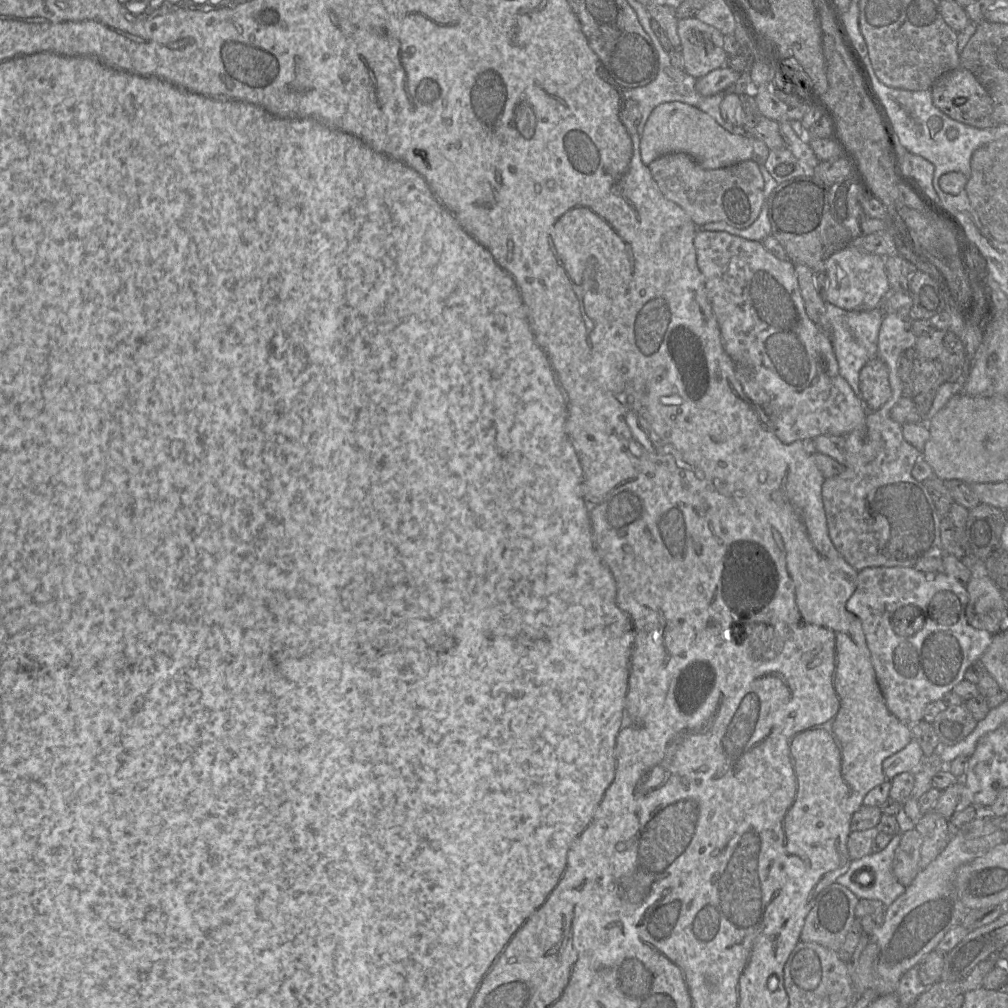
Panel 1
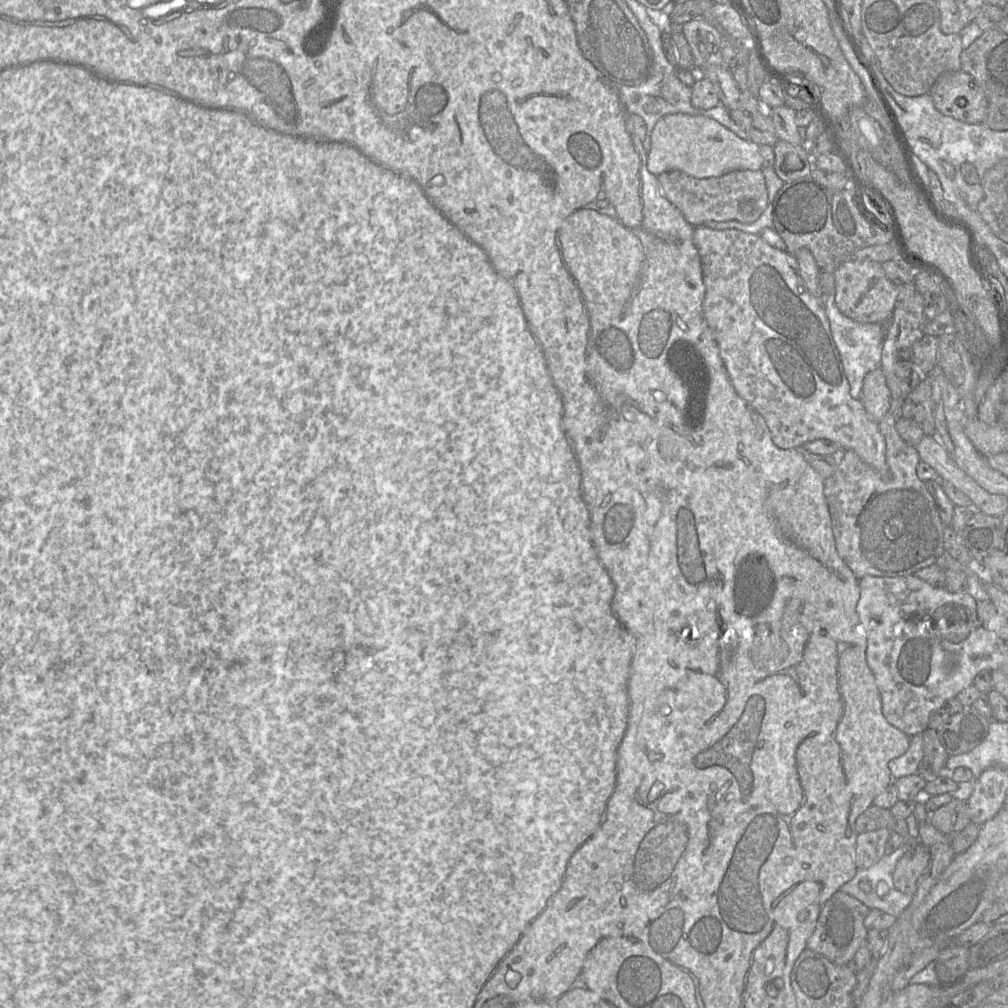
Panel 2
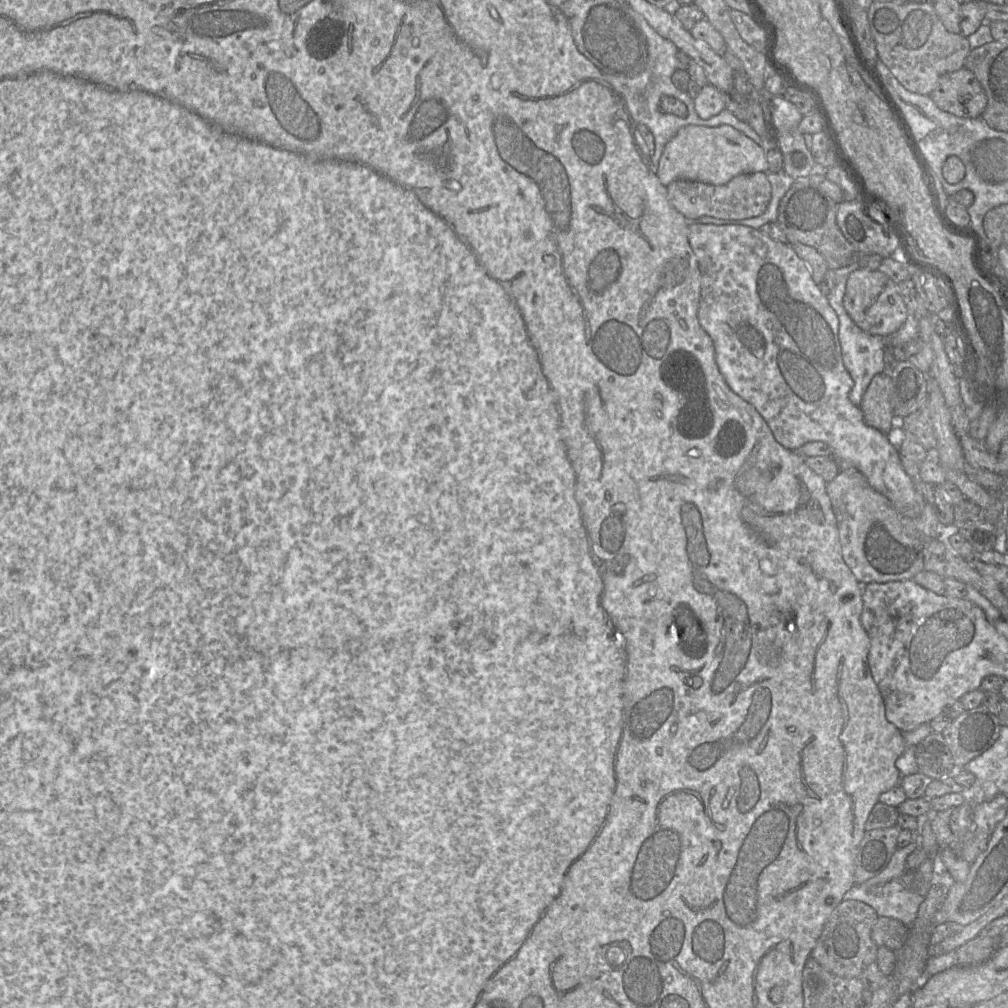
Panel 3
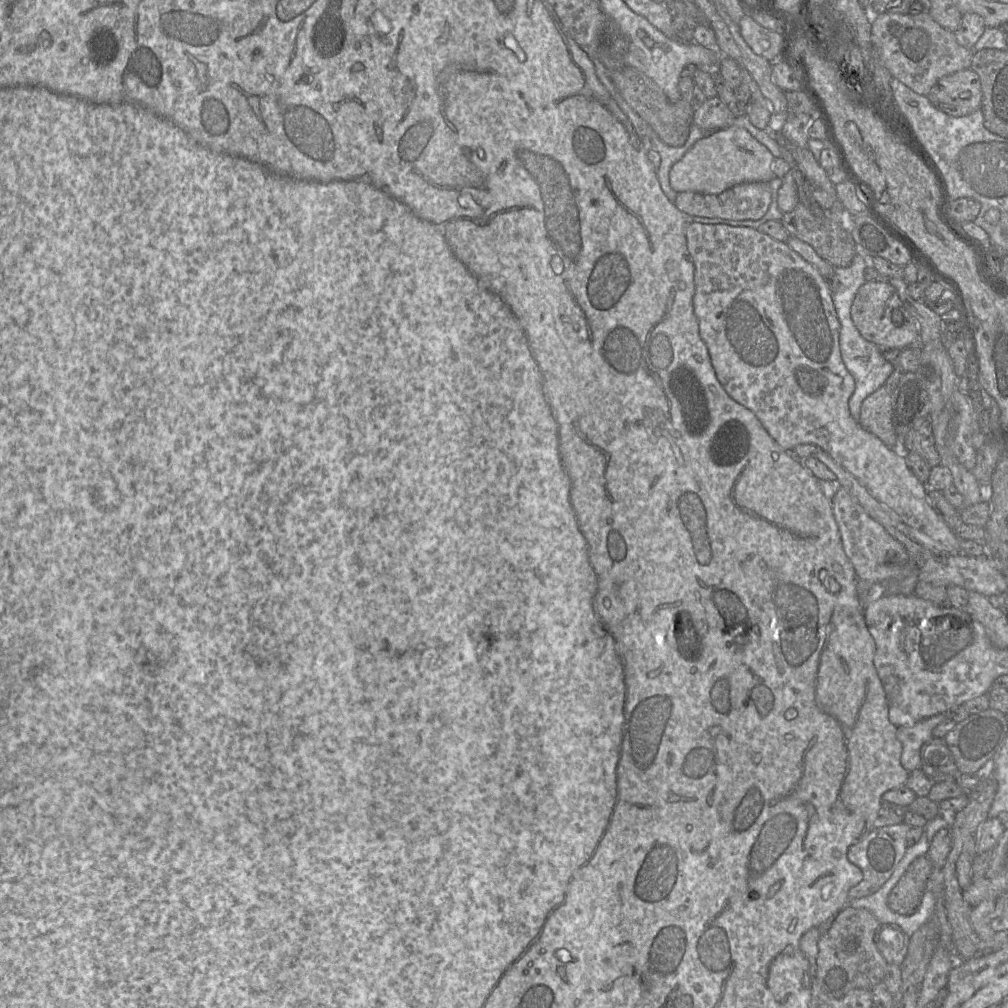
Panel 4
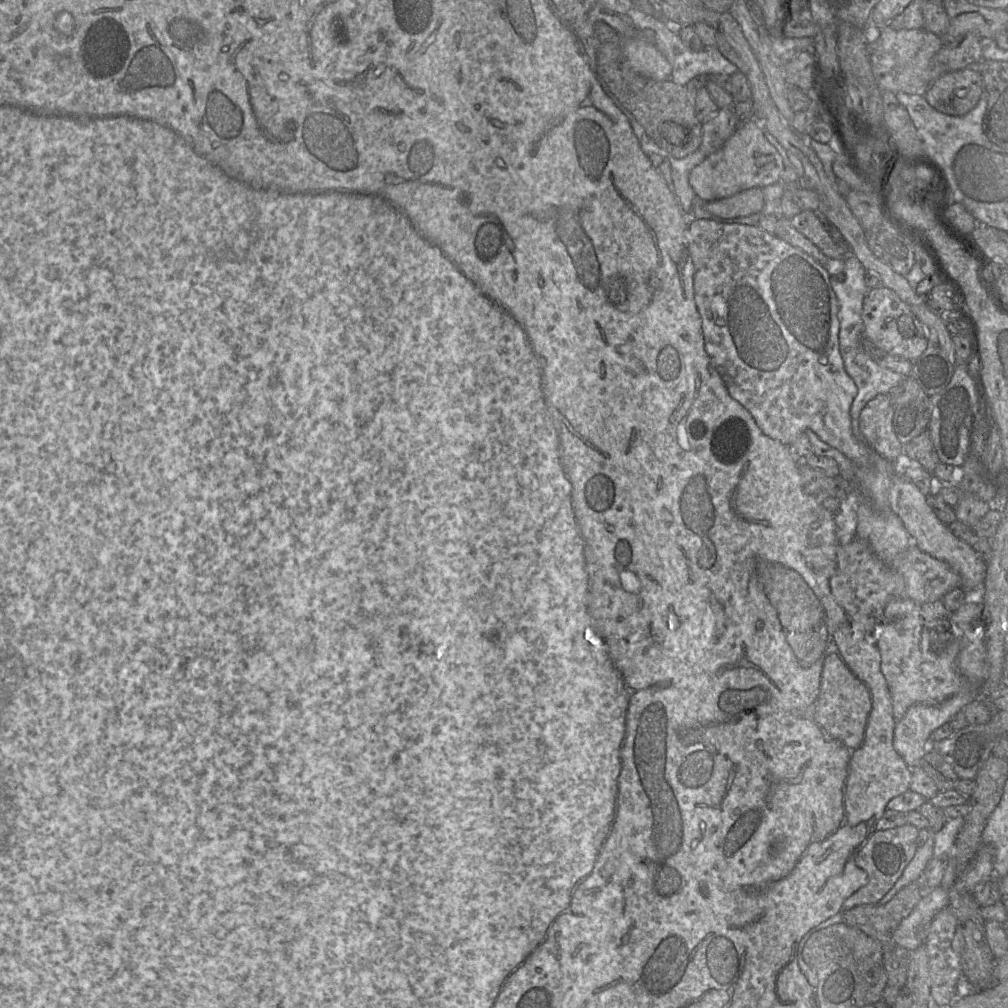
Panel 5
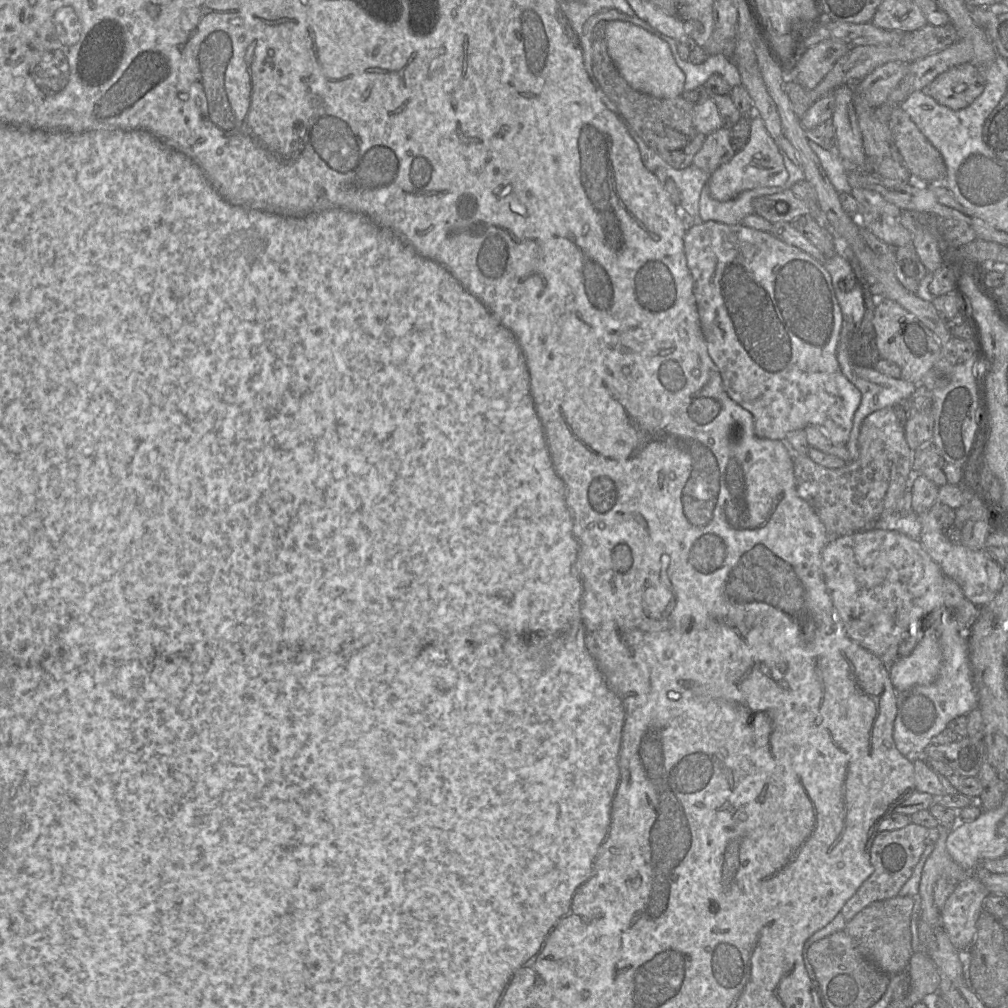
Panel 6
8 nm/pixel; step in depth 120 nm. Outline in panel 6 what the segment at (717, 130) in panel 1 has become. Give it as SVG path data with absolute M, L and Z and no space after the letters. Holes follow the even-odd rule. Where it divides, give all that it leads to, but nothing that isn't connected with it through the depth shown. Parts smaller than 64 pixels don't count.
M758 116L750 117L750 137L747 144L736 151L732 159L719 166L709 176L706 185L713 199L729 201L745 190L760 187L785 187L789 173L784 165L776 141L767 132L763 120Z

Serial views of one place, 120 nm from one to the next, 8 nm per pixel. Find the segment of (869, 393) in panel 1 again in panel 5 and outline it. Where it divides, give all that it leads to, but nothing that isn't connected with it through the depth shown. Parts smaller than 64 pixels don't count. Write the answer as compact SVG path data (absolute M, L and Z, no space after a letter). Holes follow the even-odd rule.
M887 394L871 399L859 416L859 431L867 444L880 456L896 461L904 445L893 430L893 406Z

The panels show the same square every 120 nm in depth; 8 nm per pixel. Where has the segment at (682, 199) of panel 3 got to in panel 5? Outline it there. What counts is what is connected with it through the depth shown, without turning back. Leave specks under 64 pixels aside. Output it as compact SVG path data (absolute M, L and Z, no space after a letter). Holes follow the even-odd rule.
M763 187L749 188L730 197L706 201L704 209L722 218L745 217L757 213L764 207Z

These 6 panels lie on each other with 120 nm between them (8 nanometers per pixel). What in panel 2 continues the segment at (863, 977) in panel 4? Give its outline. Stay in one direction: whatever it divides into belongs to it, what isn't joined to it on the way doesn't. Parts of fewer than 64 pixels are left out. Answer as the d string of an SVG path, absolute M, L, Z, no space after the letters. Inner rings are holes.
M839 890L823 906L813 934L807 940L807 948L820 953L839 965L848 965L858 949L867 942L864 920L869 913L864 903Z

